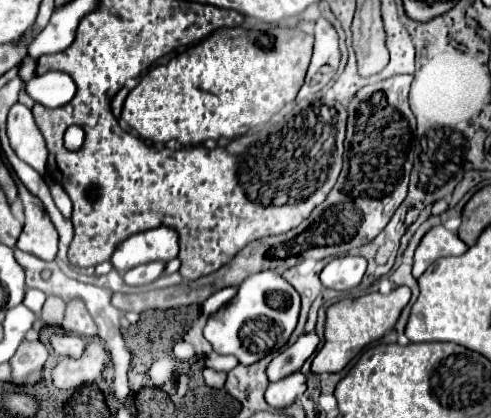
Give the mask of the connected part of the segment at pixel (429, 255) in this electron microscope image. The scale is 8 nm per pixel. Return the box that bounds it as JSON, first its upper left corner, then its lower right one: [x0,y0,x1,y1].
[413,225,467,279]

